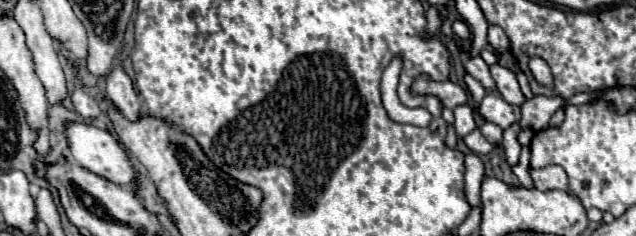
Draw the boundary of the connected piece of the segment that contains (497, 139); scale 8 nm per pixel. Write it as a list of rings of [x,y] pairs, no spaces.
[[[486,122],[484,126],[480,126],[480,132],[490,144],[500,144],[502,142],[502,130],[492,122]]]

